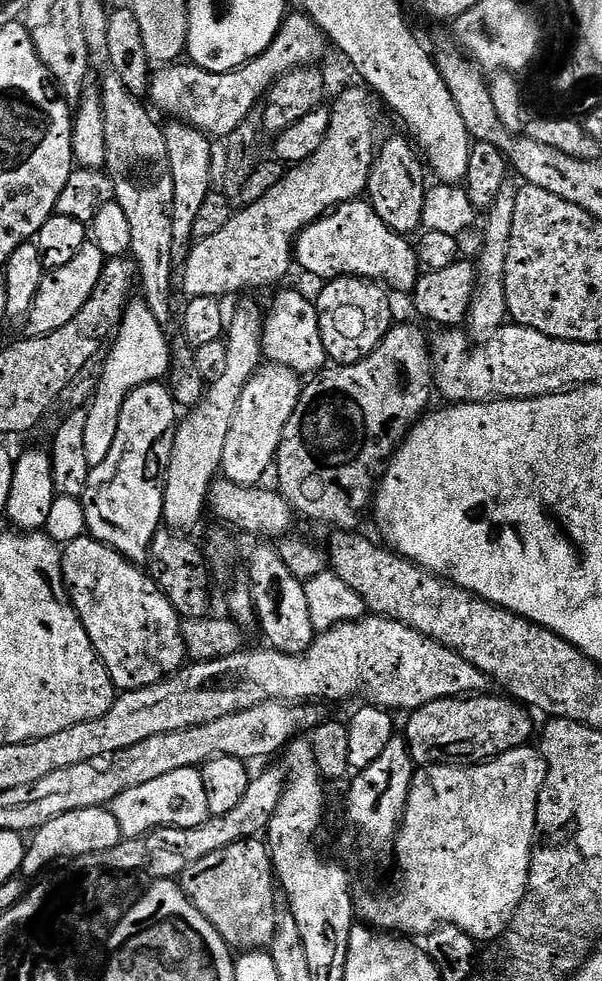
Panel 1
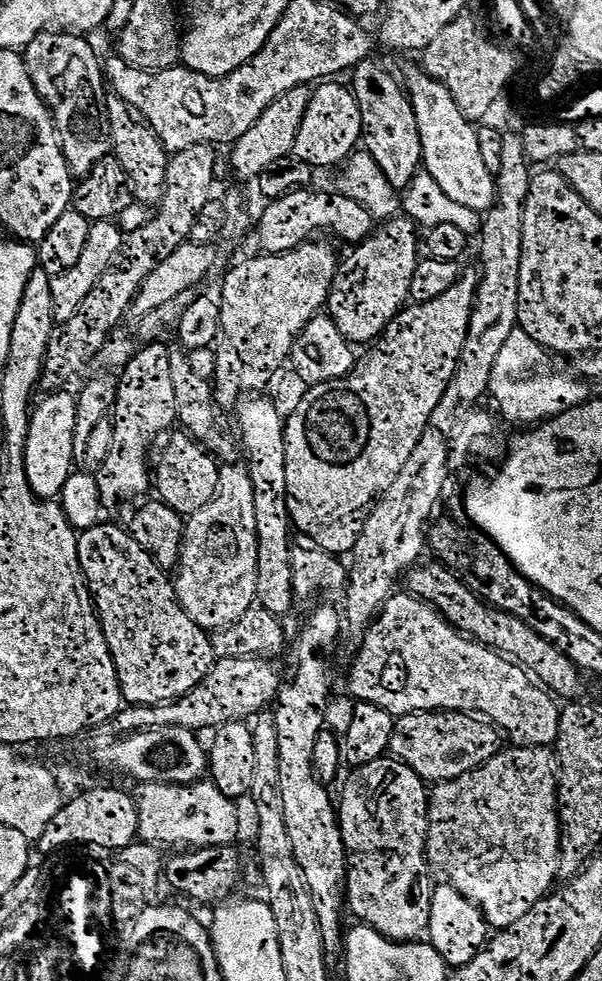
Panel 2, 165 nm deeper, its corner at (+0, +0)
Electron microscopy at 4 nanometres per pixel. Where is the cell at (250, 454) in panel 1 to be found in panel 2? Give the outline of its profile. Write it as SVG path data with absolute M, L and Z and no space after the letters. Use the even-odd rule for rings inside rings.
M228 462L221 467L216 496L202 510L187 517L180 563L176 565L174 587L176 600L184 613L199 628L225 628L257 603L256 599L256 523L254 522L254 486L250 482L247 463Z

